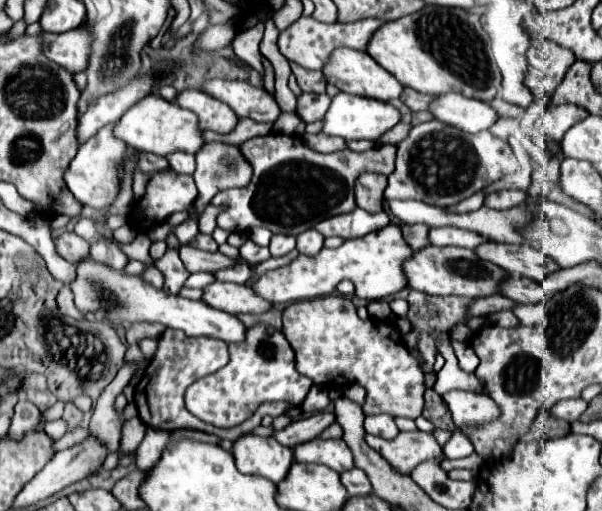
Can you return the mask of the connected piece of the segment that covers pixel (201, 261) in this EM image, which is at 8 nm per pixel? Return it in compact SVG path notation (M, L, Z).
M181 246L179 258L189 272L217 272L217 270L223 270L223 268L231 268L237 262L255 268L253 264L245 262L241 256L237 260L233 260L233 258L221 254L221 252L205 252L205 250L199 250L199 248L193 248L193 246Z

